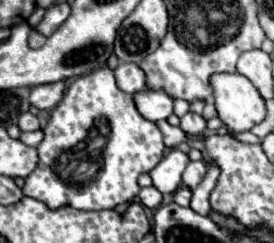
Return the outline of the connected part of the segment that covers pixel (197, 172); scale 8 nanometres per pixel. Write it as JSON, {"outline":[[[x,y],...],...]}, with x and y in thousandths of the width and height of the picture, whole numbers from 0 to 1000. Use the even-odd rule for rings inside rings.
{"outline":[[[697,663],[682,687],[675,687],[675,712],[668,712],[668,753],[690,770],[690,778],[712,778],[741,728],[755,720],[763,704],[763,679],[748,663]]]}

